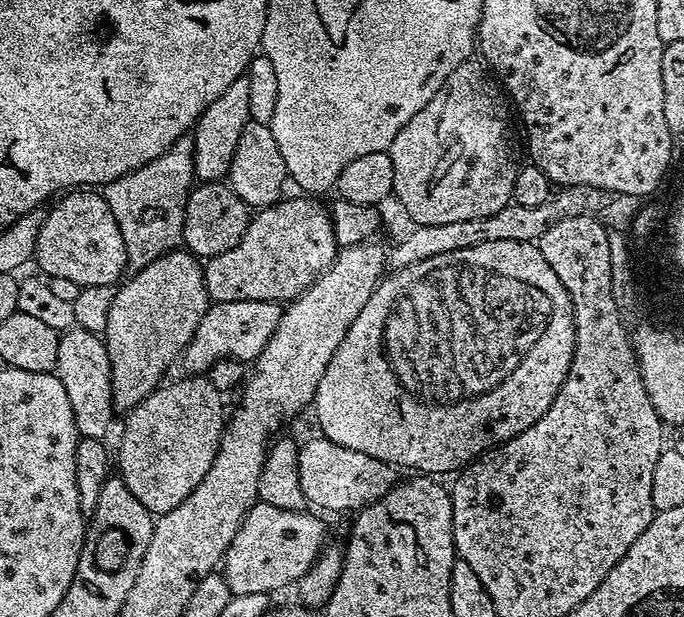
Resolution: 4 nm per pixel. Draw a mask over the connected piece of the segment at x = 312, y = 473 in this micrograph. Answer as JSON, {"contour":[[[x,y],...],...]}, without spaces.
{"contour":[[[308,440],[299,445],[299,450],[299,485],[305,501],[313,509],[325,508],[328,512],[348,512],[351,508],[359,510],[390,491],[398,480],[397,469],[393,465],[370,454],[340,446],[333,440]]]}

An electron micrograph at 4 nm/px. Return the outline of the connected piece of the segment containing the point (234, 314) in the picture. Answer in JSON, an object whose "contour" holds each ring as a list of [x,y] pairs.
{"contour":[[[222,300],[206,310],[194,338],[178,357],[178,364],[188,374],[204,374],[220,360],[255,361],[262,354],[266,342],[278,330],[282,308],[274,300]]]}

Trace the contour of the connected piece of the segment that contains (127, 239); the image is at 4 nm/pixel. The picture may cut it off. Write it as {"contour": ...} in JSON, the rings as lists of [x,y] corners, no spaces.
{"contour":[[[177,140],[158,158],[127,172],[109,184],[103,185],[102,195],[110,206],[118,226],[122,230],[124,244],[128,247],[128,262],[139,270],[165,252],[173,251],[181,243],[184,234],[184,207],[188,193],[194,187],[196,176],[193,141]]]}

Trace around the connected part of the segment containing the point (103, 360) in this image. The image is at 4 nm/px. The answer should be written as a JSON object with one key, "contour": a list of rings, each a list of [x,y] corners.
{"contour":[[[73,327],[60,336],[55,375],[66,386],[70,410],[74,410],[77,433],[83,438],[104,440],[112,428],[112,367],[108,361],[108,347],[95,331]]]}

